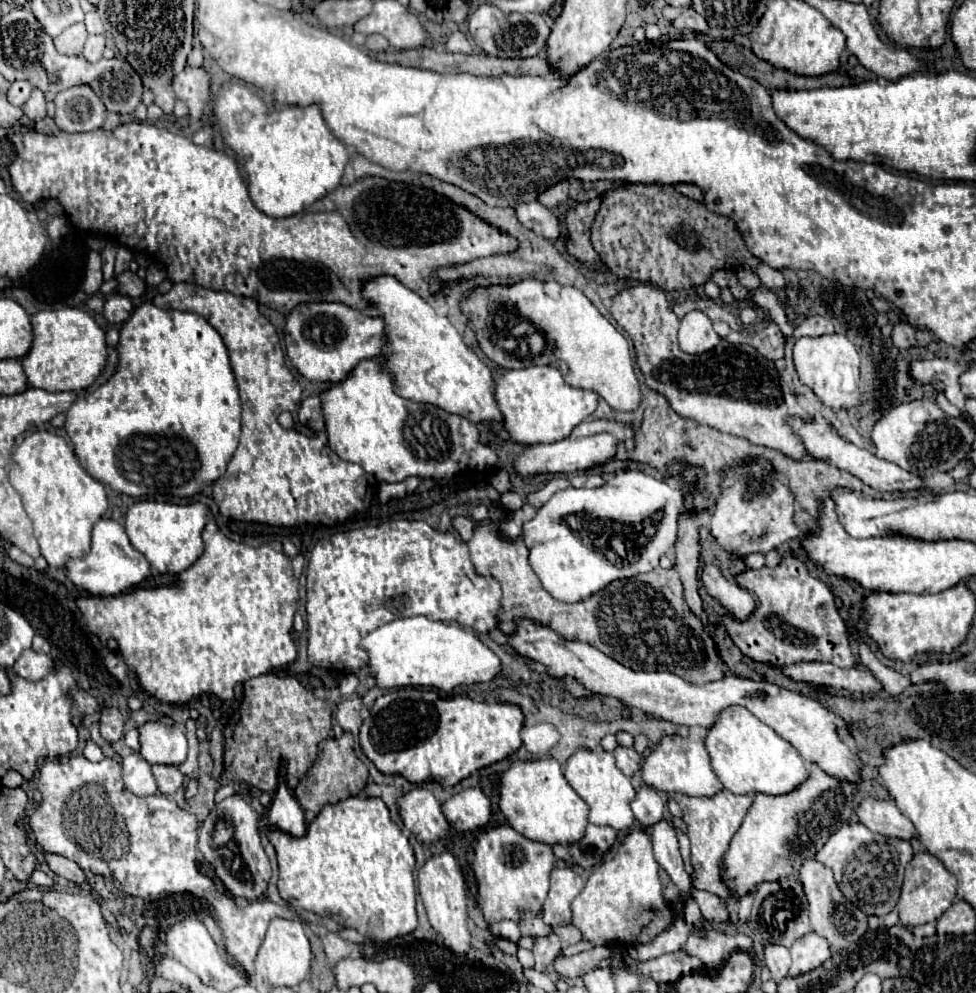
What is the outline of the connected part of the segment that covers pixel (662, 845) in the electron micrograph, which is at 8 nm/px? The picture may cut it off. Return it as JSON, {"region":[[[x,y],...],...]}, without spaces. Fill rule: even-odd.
{"region":[[[661,819],[659,823],[649,827],[649,835],[651,835],[657,863],[669,873],[669,877],[673,879],[673,883],[677,885],[679,891],[689,891],[691,877],[683,867],[683,859],[679,853],[679,841],[677,841],[677,833],[675,833],[673,825],[669,821]]]}

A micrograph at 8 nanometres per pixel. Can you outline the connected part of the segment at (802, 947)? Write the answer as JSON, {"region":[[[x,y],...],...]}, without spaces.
{"region":[[[809,933],[801,939],[797,939],[791,947],[793,965],[789,969],[789,975],[803,975],[807,971],[813,971],[815,967],[823,965],[833,955],[833,949],[829,941],[817,933]]]}

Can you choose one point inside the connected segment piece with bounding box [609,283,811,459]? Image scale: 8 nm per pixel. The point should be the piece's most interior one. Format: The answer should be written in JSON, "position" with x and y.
{"position":[736,390]}

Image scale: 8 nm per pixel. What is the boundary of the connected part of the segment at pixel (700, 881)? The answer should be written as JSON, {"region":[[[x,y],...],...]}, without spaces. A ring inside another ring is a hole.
{"region":[[[721,789],[719,793],[711,795],[711,797],[689,797],[685,793],[675,793],[675,799],[683,811],[683,821],[687,823],[687,837],[691,841],[691,865],[693,865],[693,889],[701,889],[701,891],[709,891],[715,893],[717,897],[729,901],[729,899],[737,899],[733,897],[733,889],[729,885],[723,883],[723,855],[729,849],[729,843],[733,839],[733,835],[737,833],[737,829],[743,823],[745,813],[749,811],[751,803],[753,803],[753,795],[733,795],[725,789]]]}

